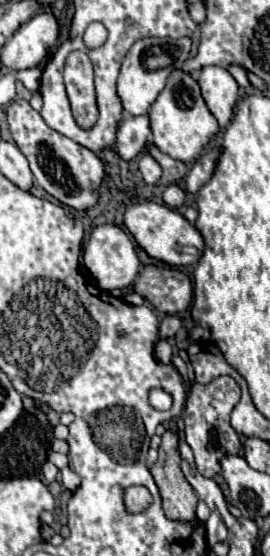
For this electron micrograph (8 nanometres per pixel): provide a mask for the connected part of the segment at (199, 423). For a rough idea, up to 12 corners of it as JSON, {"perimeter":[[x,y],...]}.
{"perimeter":[[232,377],[196,383],[184,407],[186,443],[204,477],[238,453]]}

